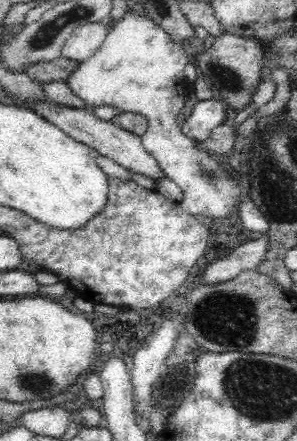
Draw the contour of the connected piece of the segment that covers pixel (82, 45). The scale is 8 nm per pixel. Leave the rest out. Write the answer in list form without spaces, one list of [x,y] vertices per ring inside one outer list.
[[[107,22],[87,23],[77,27],[65,41],[61,55],[79,63],[87,61],[101,47],[109,28],[110,23]]]

